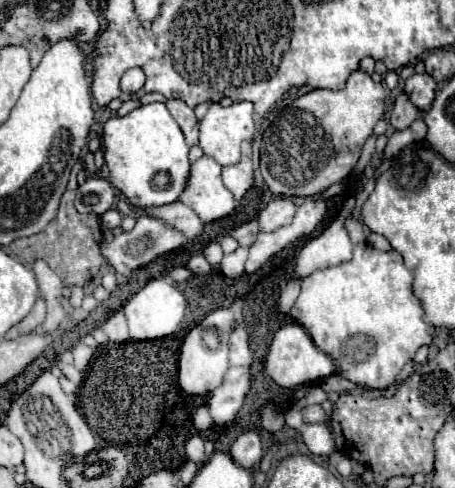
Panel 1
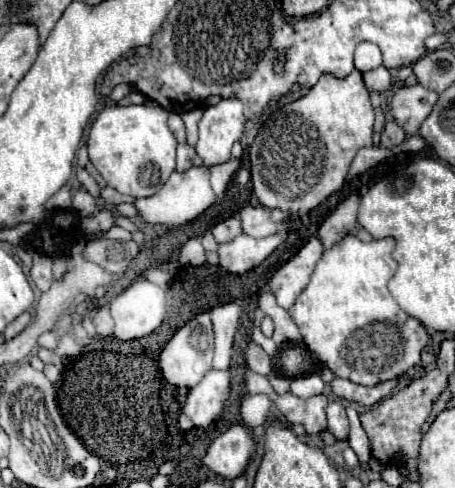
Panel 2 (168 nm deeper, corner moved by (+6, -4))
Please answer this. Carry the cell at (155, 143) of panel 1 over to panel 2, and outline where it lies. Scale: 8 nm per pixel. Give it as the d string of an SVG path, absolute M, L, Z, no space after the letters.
M159 105L107 107L89 131L89 159L101 177L123 195L153 197L175 171L177 139L167 125L169 113Z

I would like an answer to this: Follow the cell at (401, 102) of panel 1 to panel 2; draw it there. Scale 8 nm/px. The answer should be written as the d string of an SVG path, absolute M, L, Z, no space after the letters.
M387 121L385 129L381 133L381 147L399 147L405 141L407 133L403 131L403 127L397 121Z

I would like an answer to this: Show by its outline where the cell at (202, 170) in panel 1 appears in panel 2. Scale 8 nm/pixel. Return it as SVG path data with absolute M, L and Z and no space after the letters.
M191 167L187 171L175 171L157 195L153 195L149 199L137 199L135 207L147 223L179 227L179 225L185 225L185 223L197 219L201 213L205 213L217 201L219 199L215 197L215 193L209 185L209 167Z

